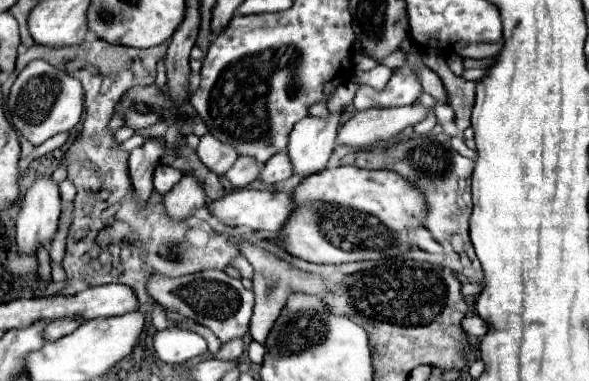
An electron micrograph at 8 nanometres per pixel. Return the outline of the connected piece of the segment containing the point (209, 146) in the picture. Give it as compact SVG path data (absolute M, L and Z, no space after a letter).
M211 134L201 136L201 142L197 146L197 156L209 170L213 170L219 176L225 174L237 160L237 152L229 144L219 142Z

